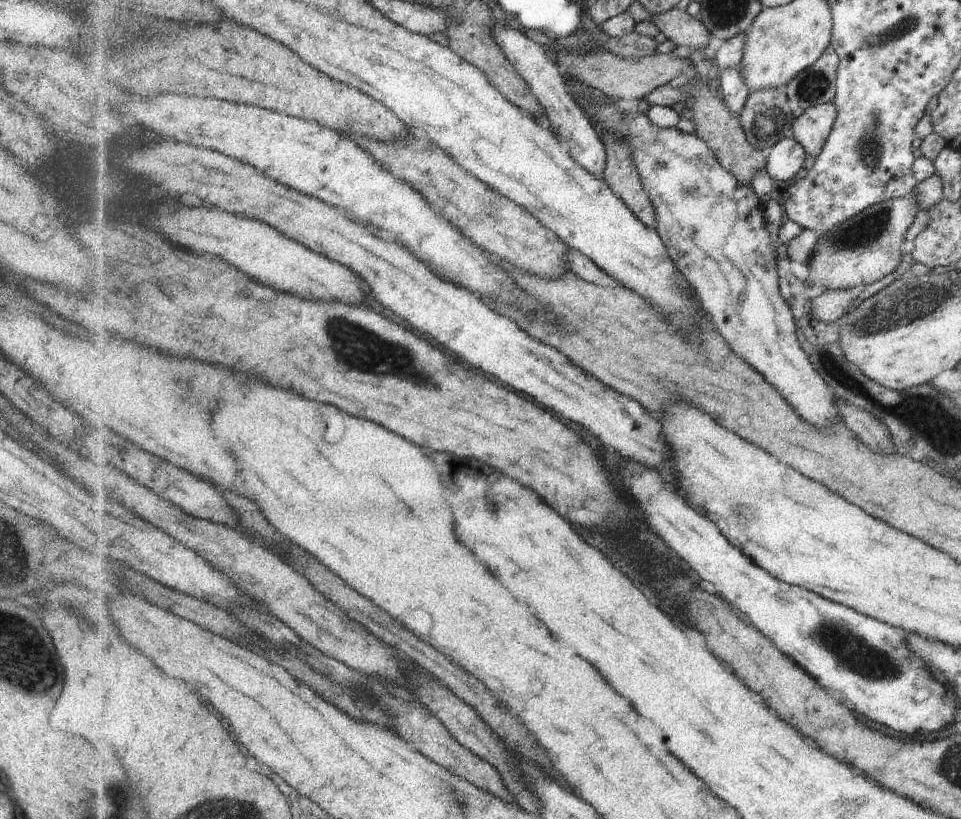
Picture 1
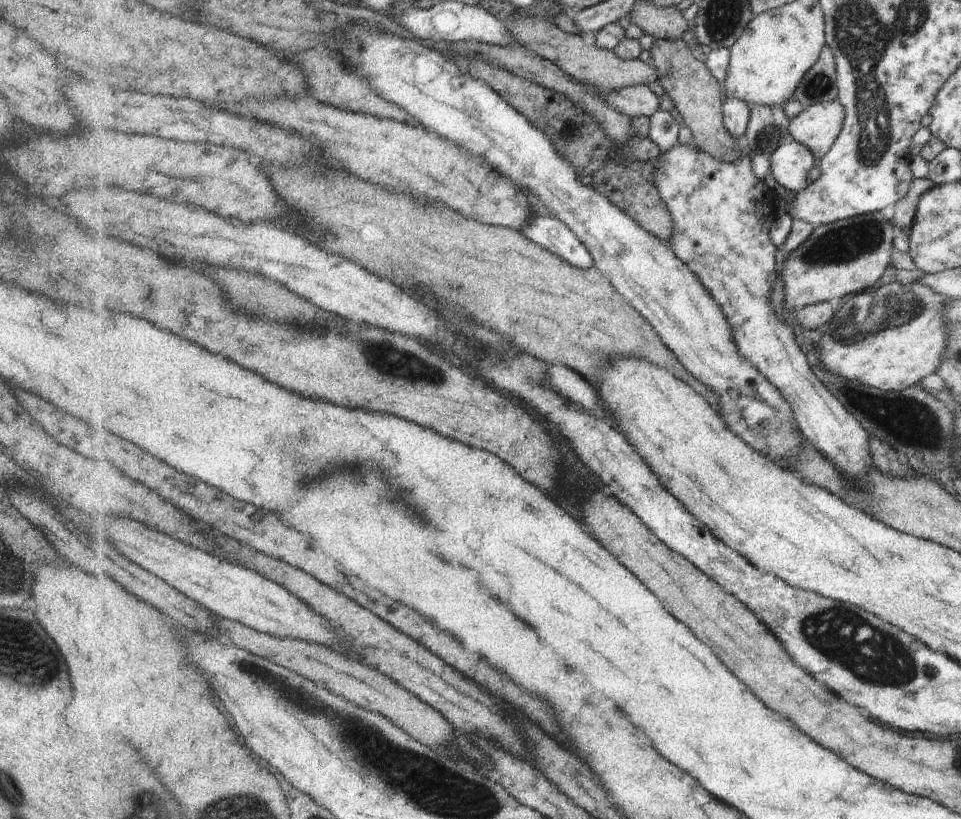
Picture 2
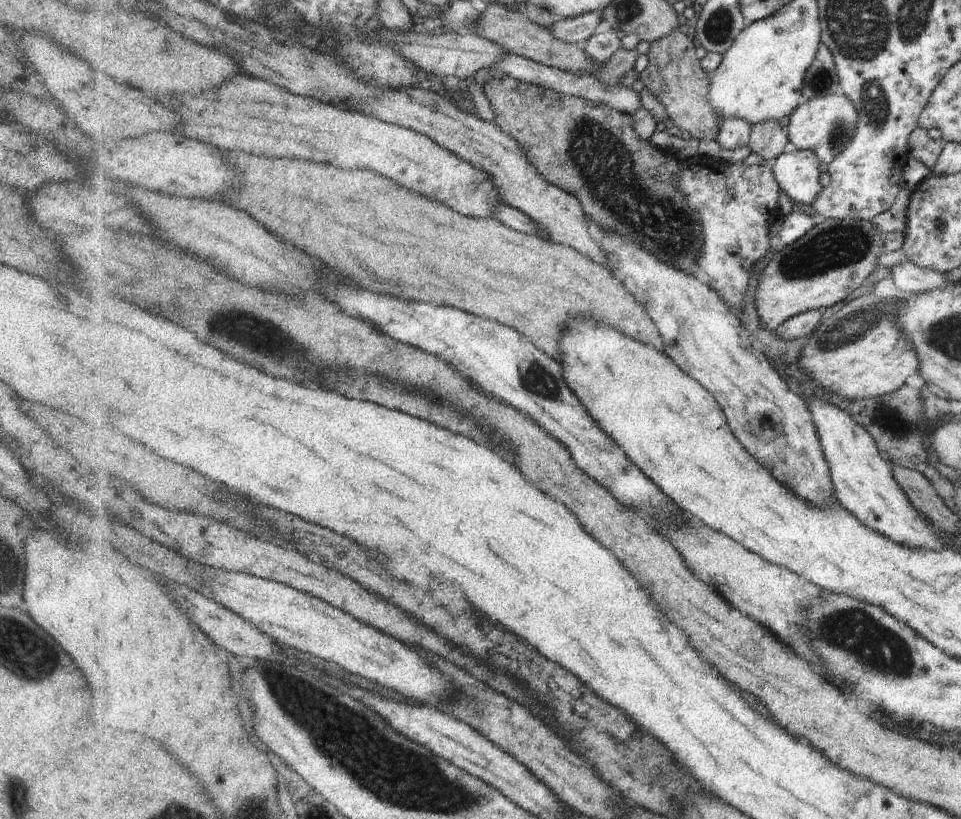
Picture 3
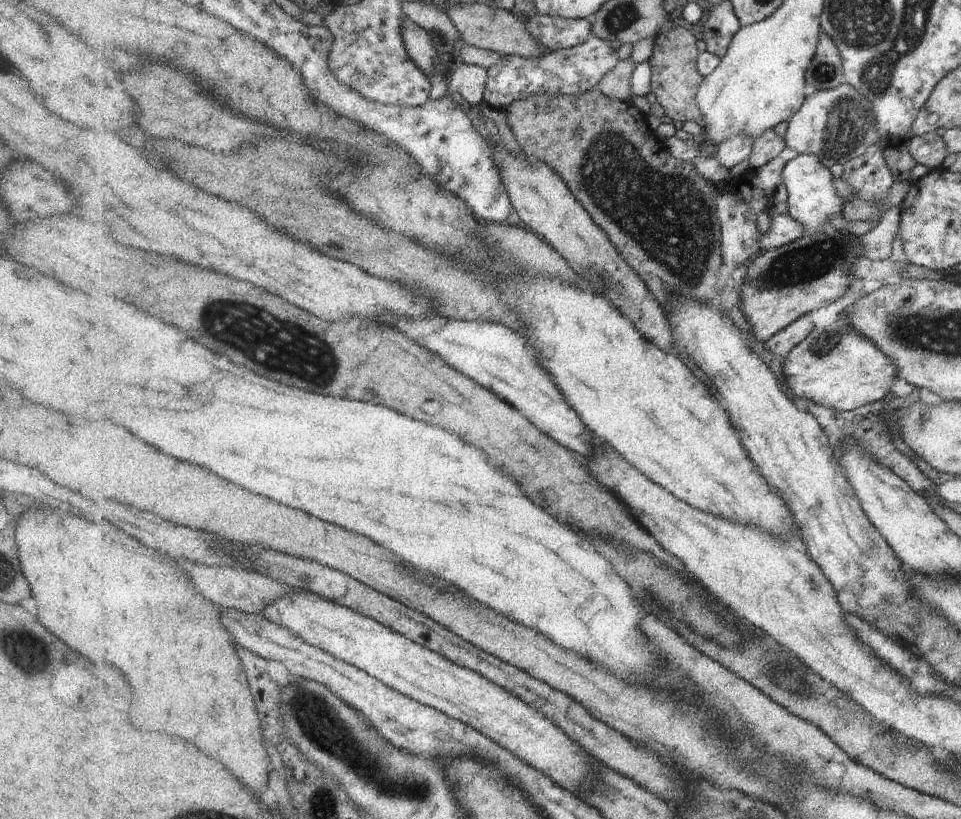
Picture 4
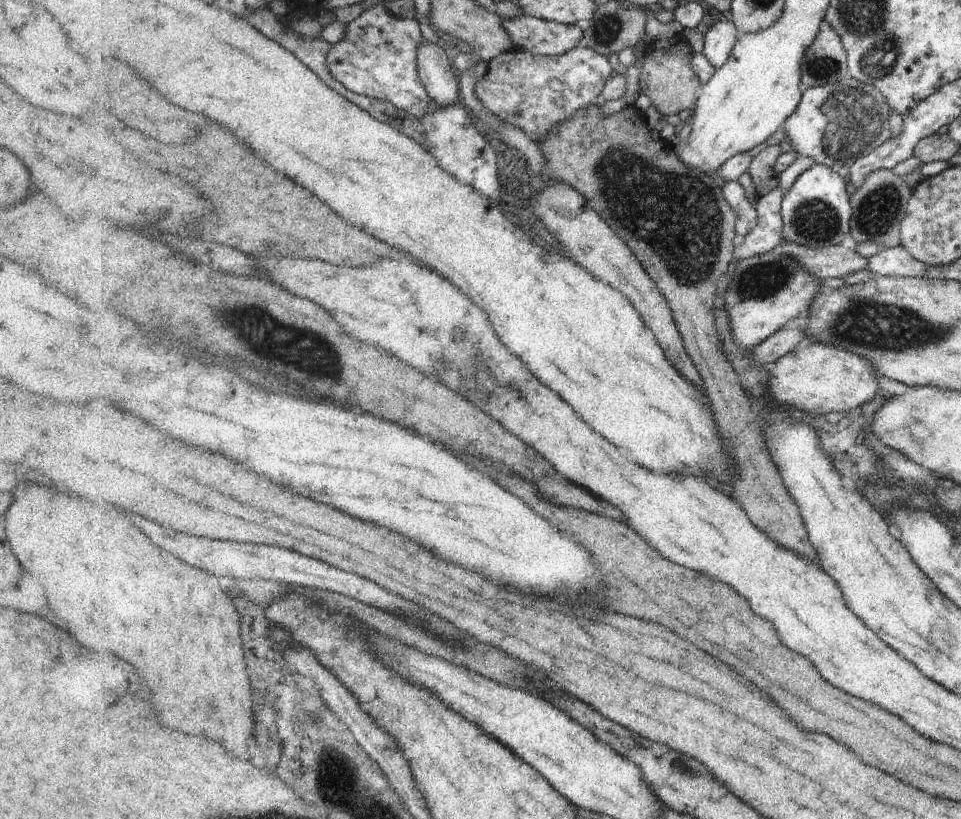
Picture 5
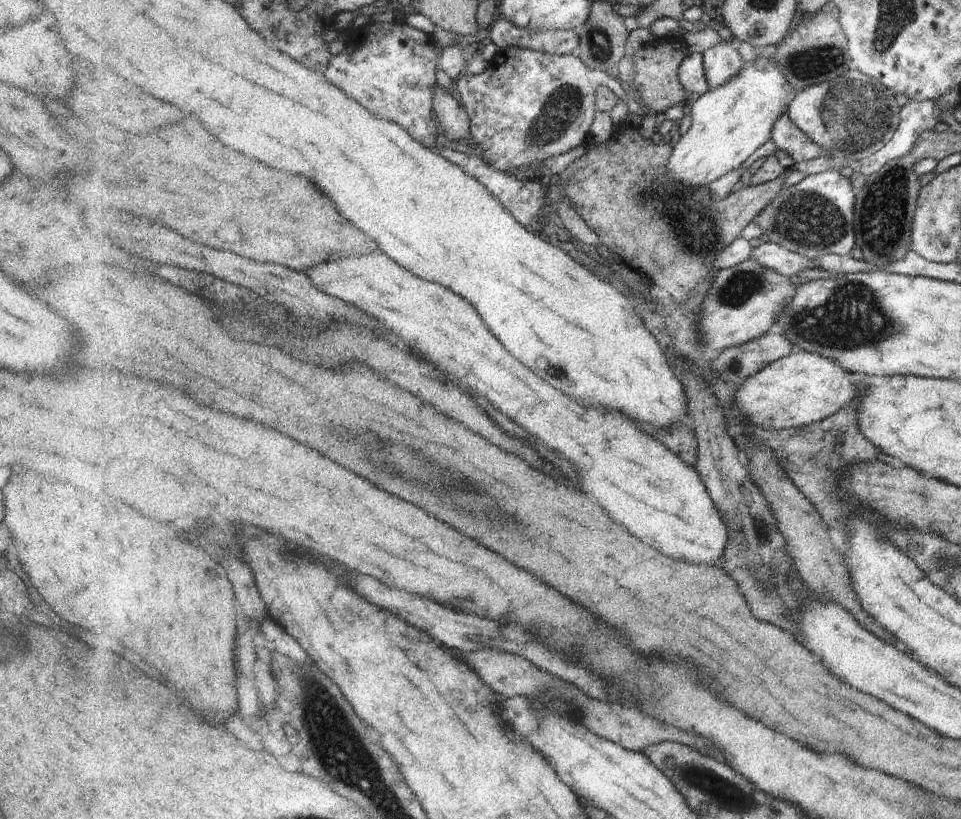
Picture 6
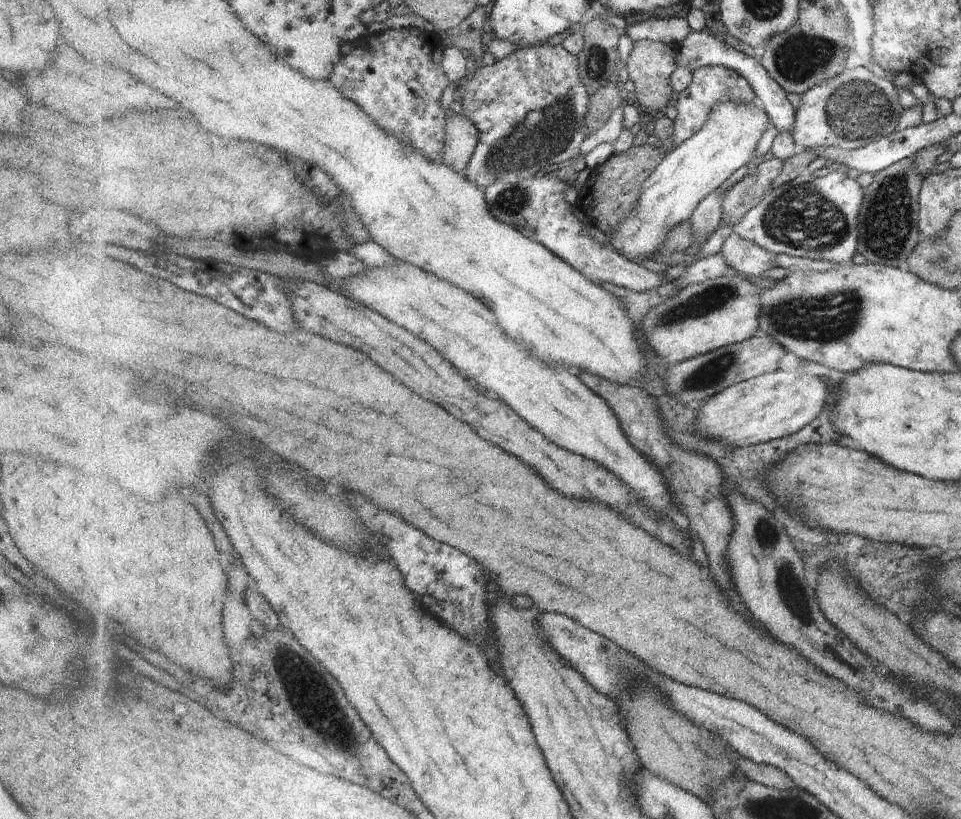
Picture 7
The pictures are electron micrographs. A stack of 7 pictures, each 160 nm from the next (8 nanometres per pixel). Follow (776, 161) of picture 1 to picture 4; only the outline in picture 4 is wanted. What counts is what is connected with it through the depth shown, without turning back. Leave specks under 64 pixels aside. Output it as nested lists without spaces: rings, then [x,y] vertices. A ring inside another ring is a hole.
[[[798,155],[783,171],[782,182],[788,192],[787,214],[804,227],[805,235],[814,235],[830,229],[831,216],[842,216],[846,202],[837,194],[835,176],[817,155]]]

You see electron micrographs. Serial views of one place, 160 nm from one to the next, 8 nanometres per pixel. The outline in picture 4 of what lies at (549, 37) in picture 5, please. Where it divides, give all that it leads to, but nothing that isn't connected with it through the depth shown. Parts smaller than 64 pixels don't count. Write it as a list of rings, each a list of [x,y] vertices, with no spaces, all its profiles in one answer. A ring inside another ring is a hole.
[[[536,14],[526,22],[527,30],[551,51],[568,49],[593,36],[592,24],[585,19],[566,19]]]

